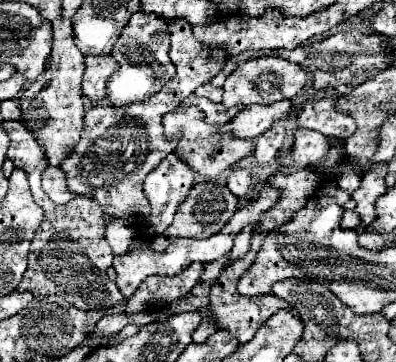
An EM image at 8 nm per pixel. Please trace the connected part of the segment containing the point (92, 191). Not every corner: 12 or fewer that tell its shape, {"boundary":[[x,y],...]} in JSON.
{"boundary":[[165,20],[177,74],[159,94],[83,116],[61,170],[111,218],[149,216],[145,176],[175,148],[161,116],[229,54]]}

